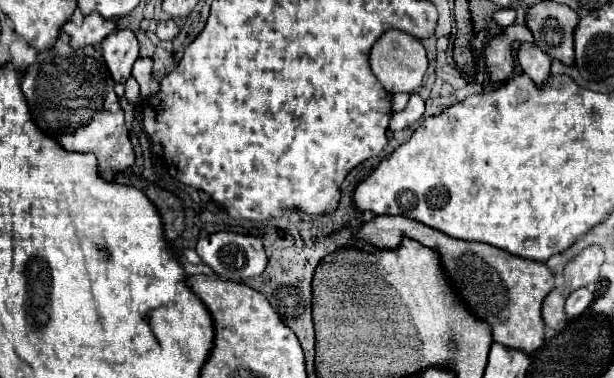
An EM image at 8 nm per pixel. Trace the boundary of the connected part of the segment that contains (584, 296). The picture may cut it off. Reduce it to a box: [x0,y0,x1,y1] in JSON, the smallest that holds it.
[566,288,594,318]

